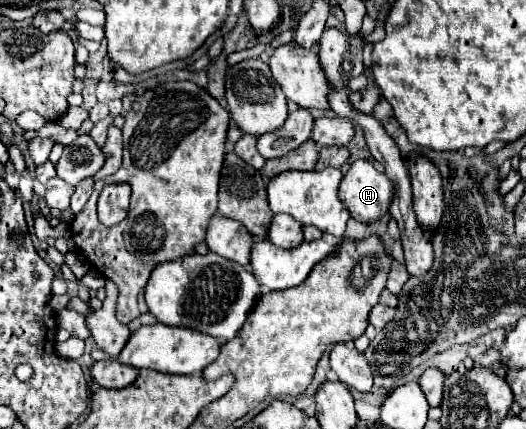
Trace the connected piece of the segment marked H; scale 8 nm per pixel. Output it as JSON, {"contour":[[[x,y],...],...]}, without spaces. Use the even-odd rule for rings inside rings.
{"contour":[[[354,161],[340,183],[340,199],[358,221],[372,223],[388,213],[394,185],[368,161]]]}

